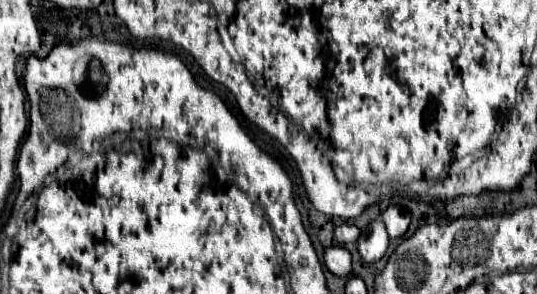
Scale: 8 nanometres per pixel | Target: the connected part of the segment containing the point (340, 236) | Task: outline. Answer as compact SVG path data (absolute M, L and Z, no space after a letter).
M340 224L334 232L334 238L338 244L346 244L346 242L356 242L360 236L360 230L354 224Z

